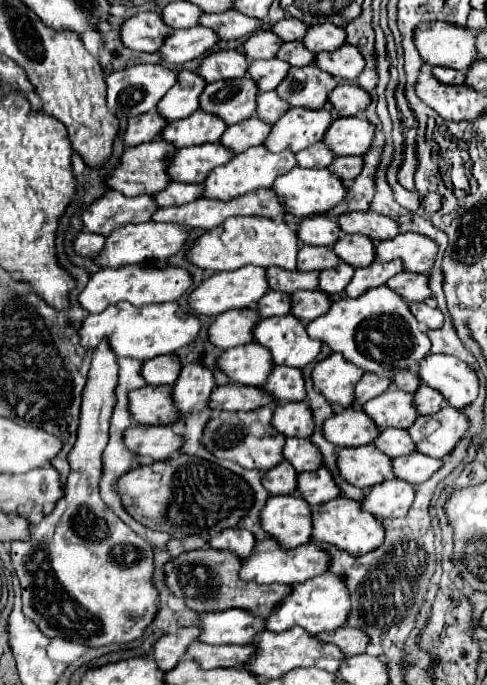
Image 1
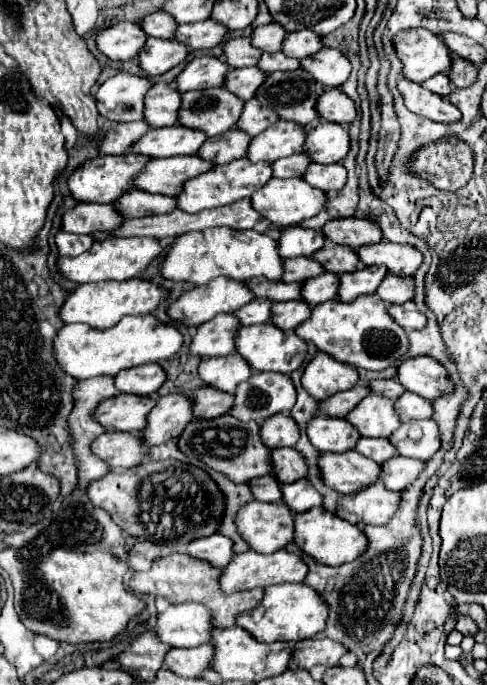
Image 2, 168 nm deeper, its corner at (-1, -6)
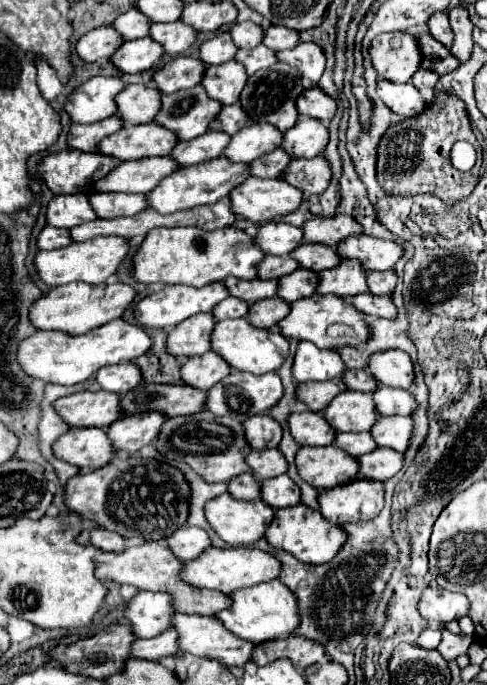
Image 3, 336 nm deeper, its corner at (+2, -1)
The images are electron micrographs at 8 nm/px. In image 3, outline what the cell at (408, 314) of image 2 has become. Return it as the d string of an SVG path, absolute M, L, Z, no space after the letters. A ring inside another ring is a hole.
M361 293L361 295L355 295L351 299L351 305L361 311L363 315L367 317L385 317L385 319L393 319L397 315L397 309L395 305L391 303L389 297L377 297L377 295L371 295L371 293Z

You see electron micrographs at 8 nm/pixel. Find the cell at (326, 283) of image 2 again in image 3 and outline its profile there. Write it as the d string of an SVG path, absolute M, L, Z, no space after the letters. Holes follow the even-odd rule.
M297 269L295 273L289 273L285 277L279 277L277 285L277 297L281 297L287 303L293 303L301 297L309 297L317 289L317 273L309 269Z

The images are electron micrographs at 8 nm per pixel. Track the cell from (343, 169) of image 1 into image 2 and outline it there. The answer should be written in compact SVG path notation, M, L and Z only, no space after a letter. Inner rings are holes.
M312 162L308 166L308 174L304 174L304 180L326 194L336 194L346 184L346 168L340 162L332 166L320 166Z

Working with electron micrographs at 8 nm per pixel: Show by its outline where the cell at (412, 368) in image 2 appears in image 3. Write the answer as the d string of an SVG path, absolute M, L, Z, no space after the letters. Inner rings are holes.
M377 351L367 361L371 377L389 387L411 389L413 387L413 363L405 351Z

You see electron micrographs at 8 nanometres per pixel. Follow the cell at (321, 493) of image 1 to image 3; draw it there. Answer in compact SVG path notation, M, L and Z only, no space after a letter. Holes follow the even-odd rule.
M281 475L261 483L261 499L273 509L281 509L281 507L297 505L301 501L301 493L299 487L295 487L287 475Z

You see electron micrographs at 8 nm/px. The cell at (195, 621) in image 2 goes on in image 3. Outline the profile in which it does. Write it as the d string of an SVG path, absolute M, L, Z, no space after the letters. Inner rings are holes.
M137 591L123 611L135 637L155 637L161 629L169 629L171 613L169 595L153 591Z

